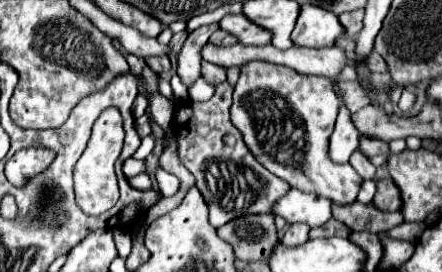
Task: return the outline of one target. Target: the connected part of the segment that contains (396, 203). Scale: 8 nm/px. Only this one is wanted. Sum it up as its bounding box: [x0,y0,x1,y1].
[372,179,400,211]

